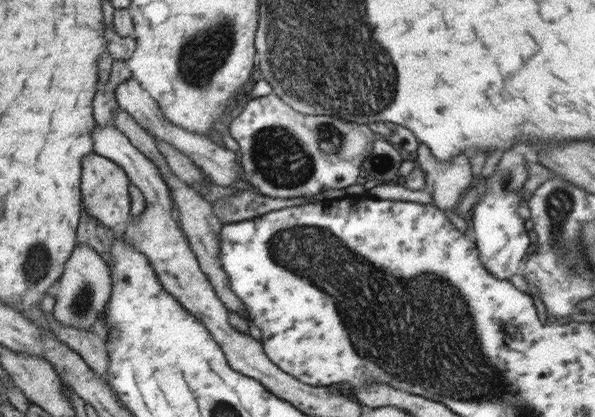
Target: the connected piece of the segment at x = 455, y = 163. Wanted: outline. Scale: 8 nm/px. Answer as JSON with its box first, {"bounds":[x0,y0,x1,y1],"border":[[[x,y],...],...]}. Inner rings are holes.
{"bounds":[417,141,473,212],"border":[[[418,141],[417,164],[426,175],[425,189],[433,197],[433,204],[444,212],[455,211],[461,193],[469,187],[473,175],[469,154],[459,154],[444,162],[439,161],[428,145]]]}

